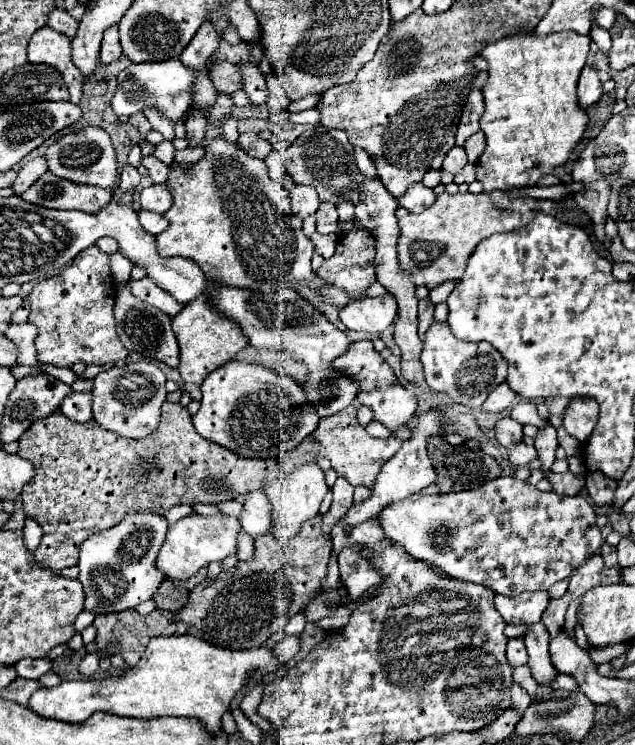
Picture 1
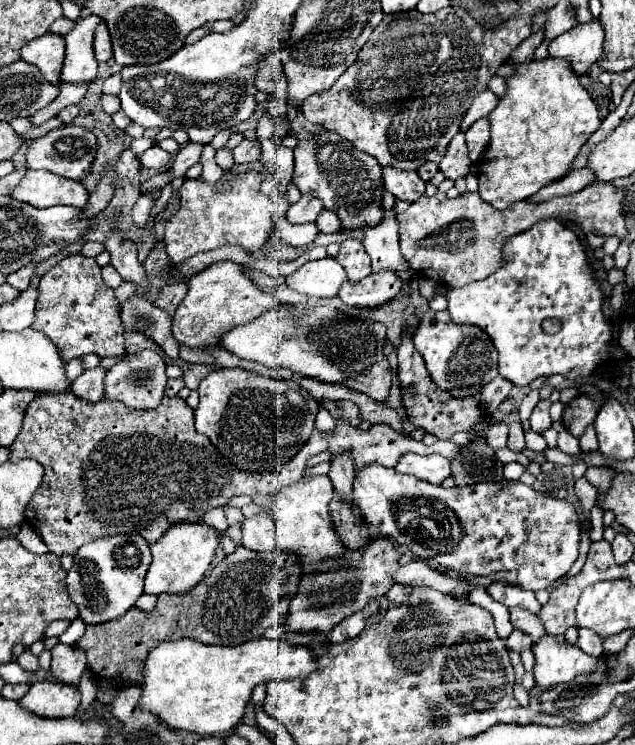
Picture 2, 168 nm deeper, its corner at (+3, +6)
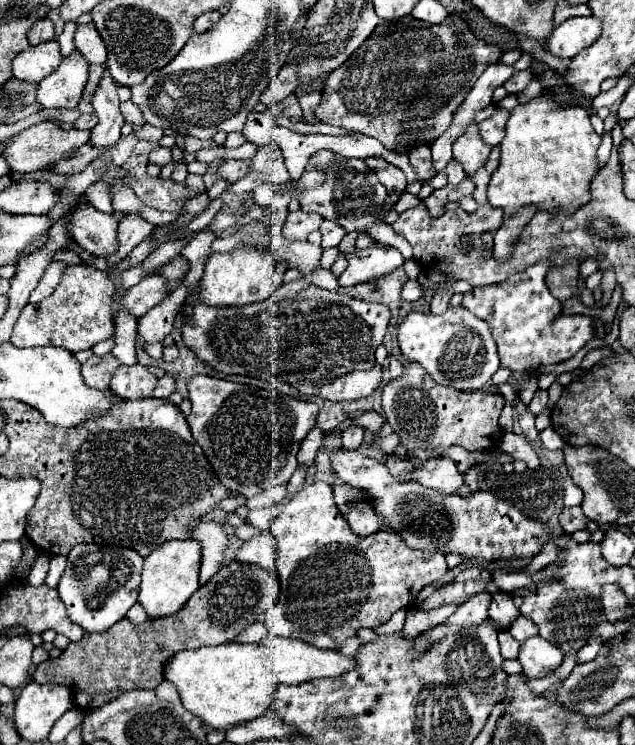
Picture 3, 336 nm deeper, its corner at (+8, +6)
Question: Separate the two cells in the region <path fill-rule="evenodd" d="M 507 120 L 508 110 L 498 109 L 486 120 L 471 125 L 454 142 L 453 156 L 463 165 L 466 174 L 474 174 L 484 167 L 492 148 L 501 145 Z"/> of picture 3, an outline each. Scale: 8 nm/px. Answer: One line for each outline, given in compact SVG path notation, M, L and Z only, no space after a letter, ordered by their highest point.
M498 109L492 116L476 124L480 140L487 147L500 146L504 138L505 125L508 120L508 110Z
M476 124L467 128L453 144L452 152L455 160L463 165L466 174L471 175L478 171L478 168L484 167L489 159L489 153L492 148L480 140Z

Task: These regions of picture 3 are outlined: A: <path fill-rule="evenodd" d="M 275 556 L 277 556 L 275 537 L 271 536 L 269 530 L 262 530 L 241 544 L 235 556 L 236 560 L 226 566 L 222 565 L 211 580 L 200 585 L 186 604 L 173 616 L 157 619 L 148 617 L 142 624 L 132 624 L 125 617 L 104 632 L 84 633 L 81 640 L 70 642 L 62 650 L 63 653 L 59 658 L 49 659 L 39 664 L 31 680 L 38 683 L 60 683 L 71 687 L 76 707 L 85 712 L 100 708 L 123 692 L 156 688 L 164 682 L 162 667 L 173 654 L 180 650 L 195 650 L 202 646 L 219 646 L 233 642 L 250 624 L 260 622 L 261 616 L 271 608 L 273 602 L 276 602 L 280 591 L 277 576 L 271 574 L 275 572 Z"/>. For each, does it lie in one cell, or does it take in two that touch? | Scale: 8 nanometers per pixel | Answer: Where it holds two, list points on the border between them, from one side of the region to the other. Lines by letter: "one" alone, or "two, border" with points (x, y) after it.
A: two, border (236, 560), (256, 563), (270, 572)

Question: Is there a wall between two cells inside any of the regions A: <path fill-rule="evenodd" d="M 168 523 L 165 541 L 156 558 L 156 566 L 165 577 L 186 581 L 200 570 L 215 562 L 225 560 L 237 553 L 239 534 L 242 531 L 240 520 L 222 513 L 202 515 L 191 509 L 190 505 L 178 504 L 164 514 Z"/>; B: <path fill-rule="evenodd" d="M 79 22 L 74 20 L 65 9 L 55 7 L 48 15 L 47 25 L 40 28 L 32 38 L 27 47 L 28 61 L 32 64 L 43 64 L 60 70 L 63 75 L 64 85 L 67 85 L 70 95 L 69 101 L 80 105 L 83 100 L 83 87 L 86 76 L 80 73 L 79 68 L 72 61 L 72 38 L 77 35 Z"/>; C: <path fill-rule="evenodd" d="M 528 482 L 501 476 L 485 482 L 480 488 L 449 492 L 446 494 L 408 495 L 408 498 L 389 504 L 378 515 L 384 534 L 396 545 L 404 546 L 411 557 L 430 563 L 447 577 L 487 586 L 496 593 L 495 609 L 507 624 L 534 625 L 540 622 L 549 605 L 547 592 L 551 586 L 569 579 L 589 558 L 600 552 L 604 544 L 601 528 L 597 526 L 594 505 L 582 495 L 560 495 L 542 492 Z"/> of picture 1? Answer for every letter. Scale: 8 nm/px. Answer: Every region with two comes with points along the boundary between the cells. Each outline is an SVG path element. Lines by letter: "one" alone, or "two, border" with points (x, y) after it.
A: two, border (195, 513), (180, 517), (168, 525)
B: two, border (47, 25), (59, 32), (71, 39)
C: two, border (546, 591), (521, 592), (512, 597), (503, 596), (499, 593), (496, 594)

